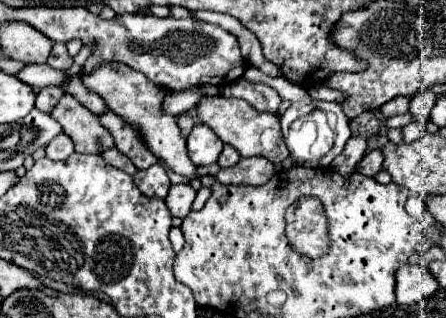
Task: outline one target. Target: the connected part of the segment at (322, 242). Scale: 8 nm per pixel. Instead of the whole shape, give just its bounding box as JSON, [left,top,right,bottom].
[286,196,330,258]

